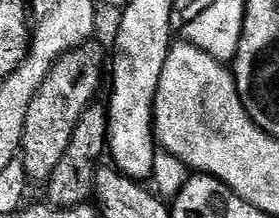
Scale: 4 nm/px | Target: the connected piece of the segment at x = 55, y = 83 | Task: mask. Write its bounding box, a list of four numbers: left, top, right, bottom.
[20,43,102,183]

